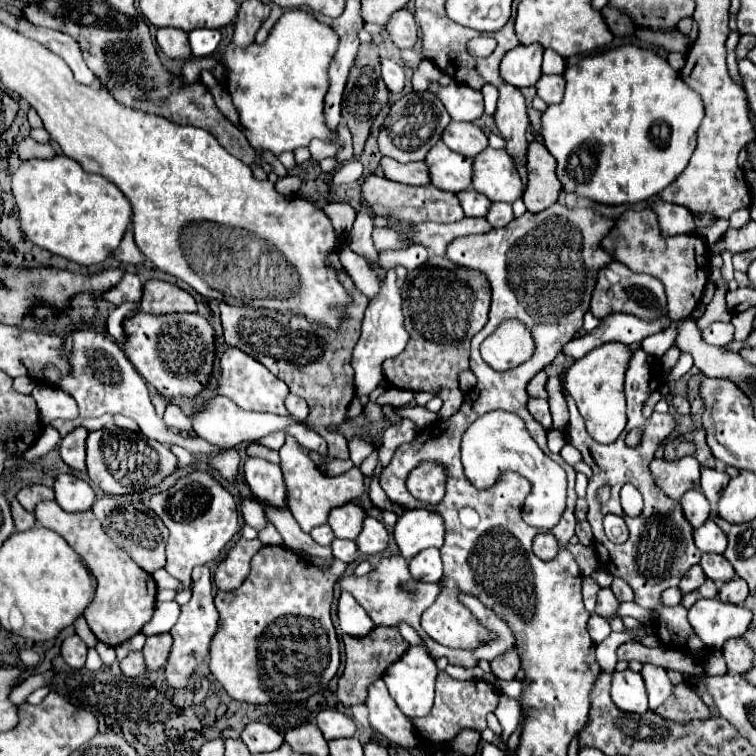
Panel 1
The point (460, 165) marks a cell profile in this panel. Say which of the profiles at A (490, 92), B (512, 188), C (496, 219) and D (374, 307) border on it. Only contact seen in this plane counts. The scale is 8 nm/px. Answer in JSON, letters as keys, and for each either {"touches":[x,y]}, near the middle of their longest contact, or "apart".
{"A":"apart","B":{"touches":[471,172]},"C":"apart","D":"apart"}

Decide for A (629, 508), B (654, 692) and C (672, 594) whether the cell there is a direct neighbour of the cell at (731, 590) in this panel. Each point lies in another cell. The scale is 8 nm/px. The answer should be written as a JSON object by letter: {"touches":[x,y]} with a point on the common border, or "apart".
{"A":"apart","B":"apart","C":"apart"}

